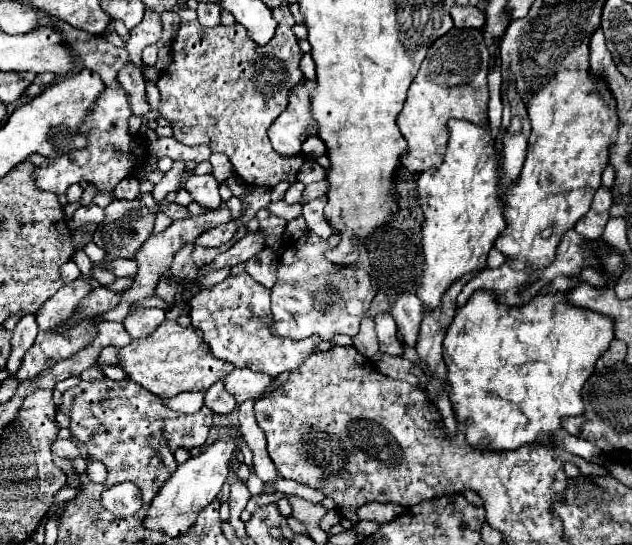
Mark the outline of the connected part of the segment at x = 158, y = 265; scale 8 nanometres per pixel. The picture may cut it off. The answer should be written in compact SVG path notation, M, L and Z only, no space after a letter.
M225 209L225 211L223 211L223 215L219 215L219 211L209 211L209 213L205 213L205 215L187 217L187 219L183 219L183 221L173 221L173 223L171 223L163 233L151 235L151 237L143 243L143 247L137 251L137 255L135 255L137 265L139 265L139 273L135 275L133 285L123 293L123 298L116 308L99 315L99 322L116 321L123 323L129 312L130 306L135 301L141 301L142 299L145 299L145 297L155 295L157 281L159 281L159 277L161 277L165 271L169 271L169 265L171 265L173 255L175 255L183 245L193 243L193 241L195 241L203 231L207 231L207 229L211 229L211 227L221 225L221 219L223 219L223 223L227 223L227 221L231 219L231 211L227 211L227 209Z

